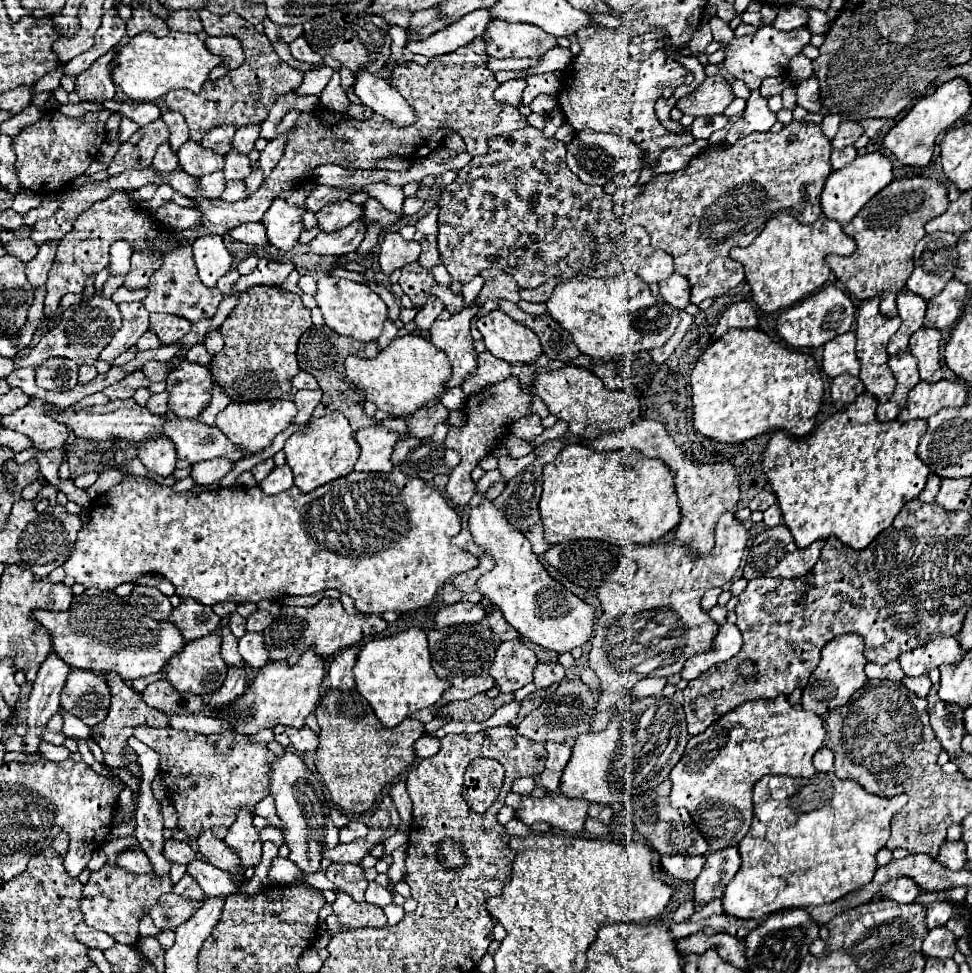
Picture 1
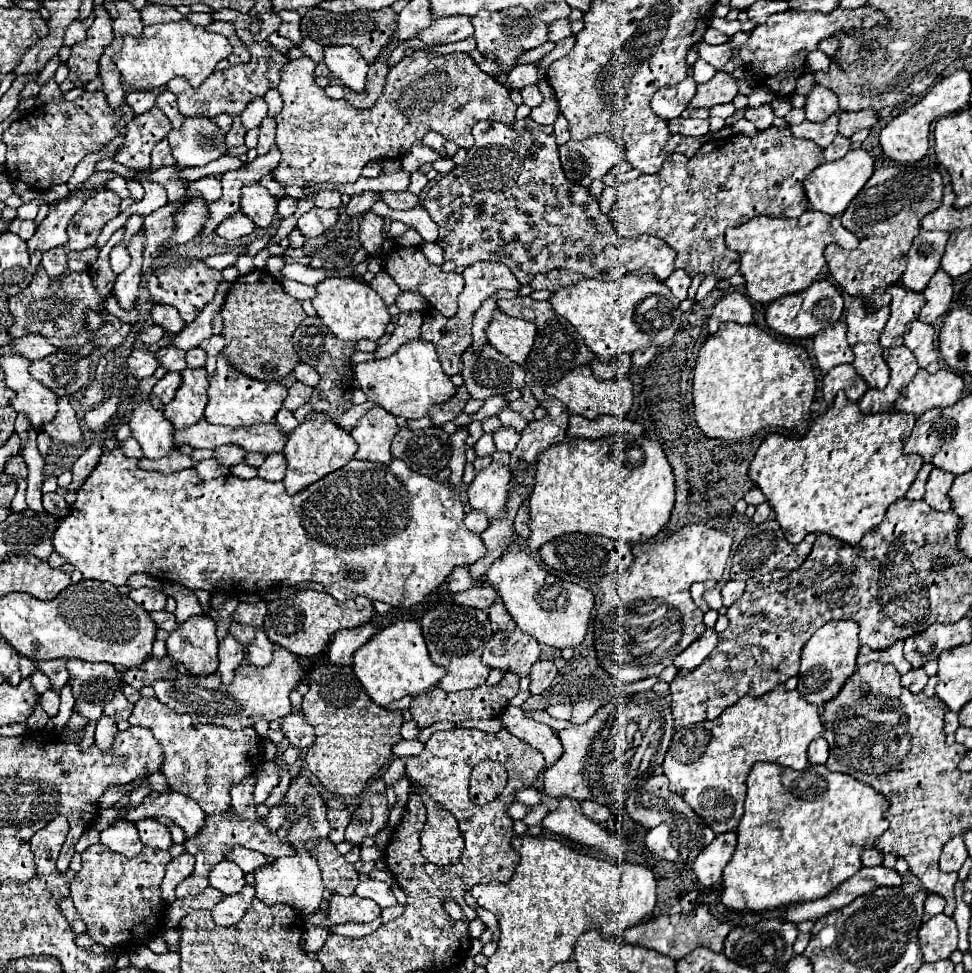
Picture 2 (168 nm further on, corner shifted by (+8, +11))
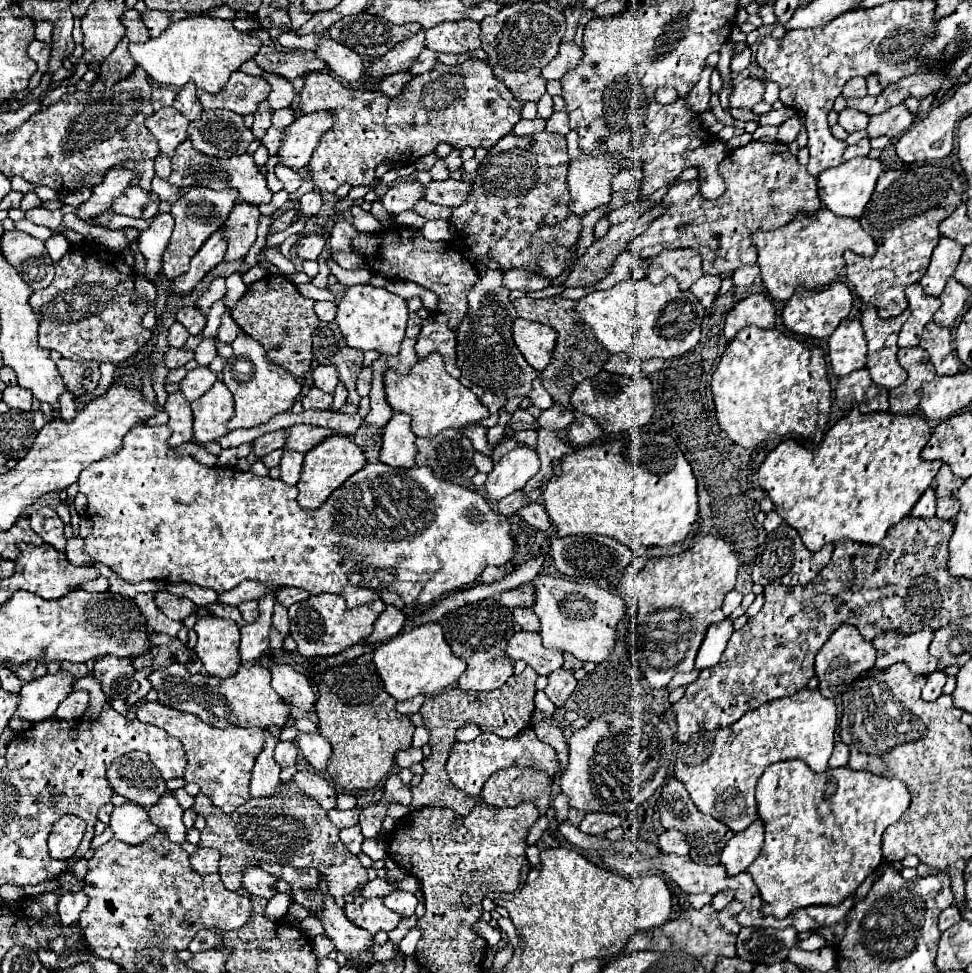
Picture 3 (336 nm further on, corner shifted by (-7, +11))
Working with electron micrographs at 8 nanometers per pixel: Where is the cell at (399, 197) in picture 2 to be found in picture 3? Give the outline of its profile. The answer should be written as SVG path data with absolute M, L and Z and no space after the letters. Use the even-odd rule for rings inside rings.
M419 199L413 207L415 213L419 213L421 217L425 219L449 219L451 217L451 209L449 207L443 207L443 205L435 205L435 203L429 203L425 199Z

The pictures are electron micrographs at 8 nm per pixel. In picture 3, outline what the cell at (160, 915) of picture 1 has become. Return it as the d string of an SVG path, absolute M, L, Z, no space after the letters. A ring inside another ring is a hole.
M289 781L281 785L283 797L261 797L249 799L233 813L223 813L215 809L207 797L201 793L195 797L193 811L201 813L207 819L205 829L201 831L199 845L213 847L221 853L219 877L229 891L239 891L239 877L243 865L259 863L287 863L295 867L313 867L323 873L329 881L329 891L333 897L343 897L353 891L359 891L369 881L365 867L359 857L349 853L347 847L337 839L339 829L327 819L325 809L311 797L299 793L299 789Z

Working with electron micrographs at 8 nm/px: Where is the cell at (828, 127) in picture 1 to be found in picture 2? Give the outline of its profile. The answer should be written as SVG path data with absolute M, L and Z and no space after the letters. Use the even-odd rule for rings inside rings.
M836 115L830 117L828 123L804 121L802 125L794 125L792 133L794 133L794 137L800 137L800 139L812 139L818 147L826 149L838 135L838 117Z

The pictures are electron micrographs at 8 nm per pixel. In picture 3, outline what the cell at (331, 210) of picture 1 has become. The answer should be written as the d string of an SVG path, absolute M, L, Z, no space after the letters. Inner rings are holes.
M311 233L297 243L297 255L303 259L317 259L325 247L325 237L321 233Z

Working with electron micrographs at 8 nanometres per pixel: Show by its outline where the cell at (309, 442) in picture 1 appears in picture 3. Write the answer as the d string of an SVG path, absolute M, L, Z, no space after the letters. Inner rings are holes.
M331 435L331 437L327 437L325 441L321 441L311 451L305 453L301 479L297 483L299 505L303 505L305 509L317 509L333 493L333 489L337 489L347 477L351 477L353 473L357 473L365 465L367 465L365 451L359 445L355 445L351 435Z

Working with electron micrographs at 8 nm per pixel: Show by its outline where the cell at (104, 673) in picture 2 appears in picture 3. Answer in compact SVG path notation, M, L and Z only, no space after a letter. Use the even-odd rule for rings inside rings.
M99 657L93 667L93 677L101 683L109 703L115 699L127 699L139 689L133 673L135 669L131 659L121 657Z

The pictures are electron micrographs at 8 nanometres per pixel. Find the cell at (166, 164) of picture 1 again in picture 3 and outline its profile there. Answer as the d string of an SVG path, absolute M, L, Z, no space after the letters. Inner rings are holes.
M185 139L173 159L173 171L171 171L171 177L169 181L177 187L193 187L193 185L201 185L201 187L209 187L209 189L227 189L227 187L235 187L239 193L241 193L241 199L251 203L251 205L269 205L271 203L271 189L267 187L267 181L265 181L265 175L257 169L257 165L253 163L253 155L235 155L231 159L215 159L215 157L207 157L199 151L193 149L191 141Z

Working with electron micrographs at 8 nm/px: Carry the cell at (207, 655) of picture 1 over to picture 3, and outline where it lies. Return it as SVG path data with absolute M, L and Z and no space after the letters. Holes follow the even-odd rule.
M215 615L199 617L195 623L197 645L195 653L203 661L205 671L213 677L235 675L239 659L239 627L235 621L225 621Z

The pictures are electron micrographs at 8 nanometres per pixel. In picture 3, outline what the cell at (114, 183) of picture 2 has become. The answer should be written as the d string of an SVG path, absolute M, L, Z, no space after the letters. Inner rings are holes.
M123 167L111 169L103 177L103 181L97 187L93 187L93 195L75 209L75 215L79 219L89 219L95 217L97 213L107 211L113 205L113 201L133 185L139 185L139 175L135 171Z

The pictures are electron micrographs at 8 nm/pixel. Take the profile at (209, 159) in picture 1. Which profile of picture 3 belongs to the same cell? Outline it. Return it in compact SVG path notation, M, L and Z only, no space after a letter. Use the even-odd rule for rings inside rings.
M203 111L199 121L193 121L187 129L193 147L209 157L233 157L243 155L253 141L253 133L243 125L243 117L227 111Z

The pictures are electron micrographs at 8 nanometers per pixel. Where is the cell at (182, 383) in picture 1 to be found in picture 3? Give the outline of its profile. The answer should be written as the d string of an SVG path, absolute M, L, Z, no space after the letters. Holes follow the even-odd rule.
M215 381L215 385L191 403L193 409L193 437L199 443L215 441L225 435L229 429L225 427L227 419L233 413L233 395L223 381Z

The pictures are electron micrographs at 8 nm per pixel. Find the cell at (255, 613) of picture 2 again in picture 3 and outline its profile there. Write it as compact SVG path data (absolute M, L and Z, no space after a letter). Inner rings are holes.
M243 601L243 603L239 605L239 611L241 611L241 615L243 615L243 619L245 619L247 623L253 623L253 621L259 617L257 601Z

